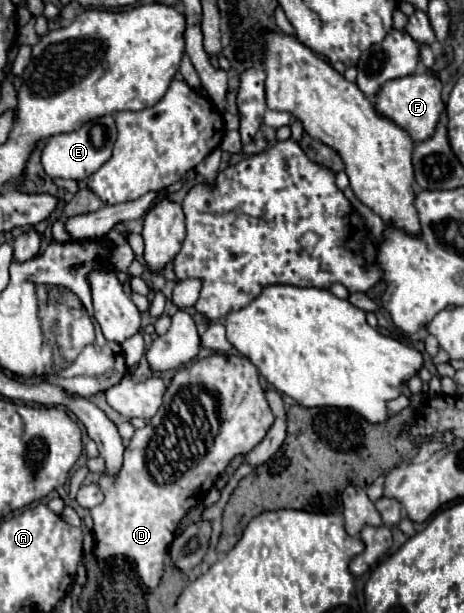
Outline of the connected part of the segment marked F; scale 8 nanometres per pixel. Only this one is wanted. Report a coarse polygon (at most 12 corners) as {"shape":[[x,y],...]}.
{"shape":[[431,72],[383,84],[379,114],[415,142],[435,134],[445,110]]}

